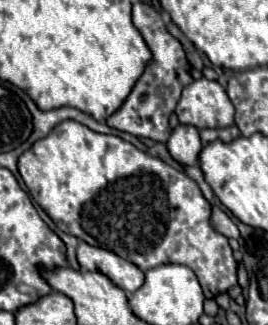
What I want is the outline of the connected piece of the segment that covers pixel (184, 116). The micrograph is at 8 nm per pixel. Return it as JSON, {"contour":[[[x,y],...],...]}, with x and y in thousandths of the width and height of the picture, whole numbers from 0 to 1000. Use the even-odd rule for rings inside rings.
{"contour":[[[750,237],[683,274],[653,348],[675,385],[720,385],[735,397],[825,397],[869,385],[877,342],[840,274],[810,249]]]}

